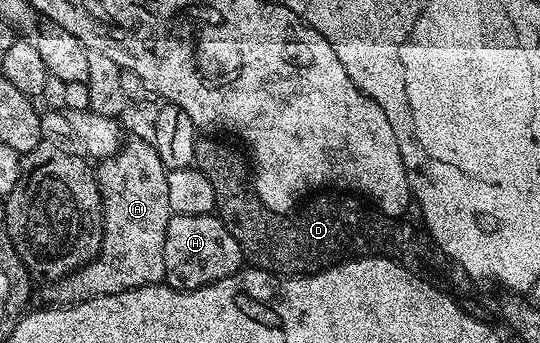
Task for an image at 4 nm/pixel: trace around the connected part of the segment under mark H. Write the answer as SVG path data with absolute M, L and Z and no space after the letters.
M172 215L169 226L165 230L165 274L163 280L168 288L176 288L178 292L192 292L198 288L215 284L221 278L229 278L234 272L240 271L244 264L245 257L237 238L233 238L233 234L229 234L229 230L218 215Z

